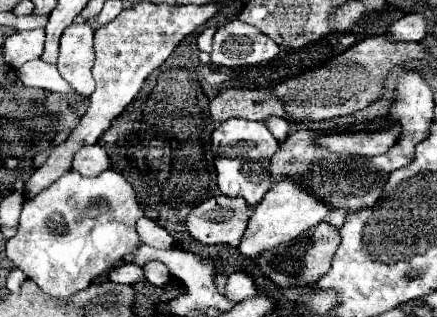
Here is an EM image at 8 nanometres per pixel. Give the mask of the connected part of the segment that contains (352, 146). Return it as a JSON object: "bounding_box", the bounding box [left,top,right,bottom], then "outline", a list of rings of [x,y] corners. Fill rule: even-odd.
{"bounding_box":[318,126,398,156],"outline":[[[398,126],[380,132],[354,132],[354,134],[326,134],[318,138],[318,146],[332,152],[348,152],[352,156],[378,156],[398,138]]]}

